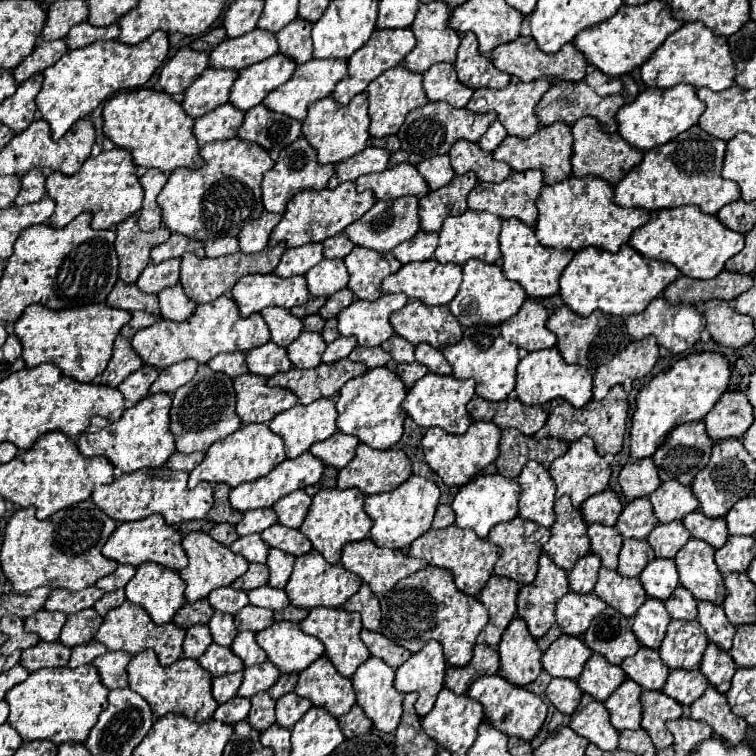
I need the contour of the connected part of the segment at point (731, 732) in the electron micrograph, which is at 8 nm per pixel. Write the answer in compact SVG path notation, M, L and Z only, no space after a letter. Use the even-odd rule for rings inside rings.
M707 686L703 696L689 706L689 712L691 718L707 722L713 728L713 734L725 738L729 744L739 744L745 738L745 720L735 716L727 704L727 696L715 692L711 686Z

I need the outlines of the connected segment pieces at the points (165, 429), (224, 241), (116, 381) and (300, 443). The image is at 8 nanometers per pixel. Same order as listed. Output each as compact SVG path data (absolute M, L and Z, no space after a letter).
M159 392L127 408L117 422L93 416L87 430L79 436L79 452L83 456L105 456L115 468L123 472L135 472L139 468L161 468L175 452L175 440L169 430L169 408L171 396Z
M221 236L215 240L207 240L205 242L205 252L209 258L217 258L217 256L225 256L225 254L233 254L239 250L239 240L231 238L231 236Z
M117 336L109 366L95 382L107 384L107 386L119 386L131 372L139 370L141 364L143 360L139 360L139 354L131 348L131 340L125 336Z
M319 398L309 406L295 404L275 416L269 424L285 440L287 458L297 458L313 442L329 438L335 428L335 404L329 398Z

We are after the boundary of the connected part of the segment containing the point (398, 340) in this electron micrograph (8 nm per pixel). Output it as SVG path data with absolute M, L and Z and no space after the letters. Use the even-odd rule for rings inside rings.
M393 334L391 338L387 338L381 344L381 348L387 350L393 356L393 360L397 360L397 362L407 362L407 364L415 362L415 352L413 352L415 346L411 342L407 342L405 338L397 336L397 334Z

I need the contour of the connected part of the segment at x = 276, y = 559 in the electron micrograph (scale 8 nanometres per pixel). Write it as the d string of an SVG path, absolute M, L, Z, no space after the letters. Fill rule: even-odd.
M271 548L265 564L267 564L269 570L271 570L269 584L271 584L273 588L285 588L285 586L287 586L287 580L291 578L291 568L293 568L293 564L295 564L295 556L291 556L291 554L283 552L283 550Z

